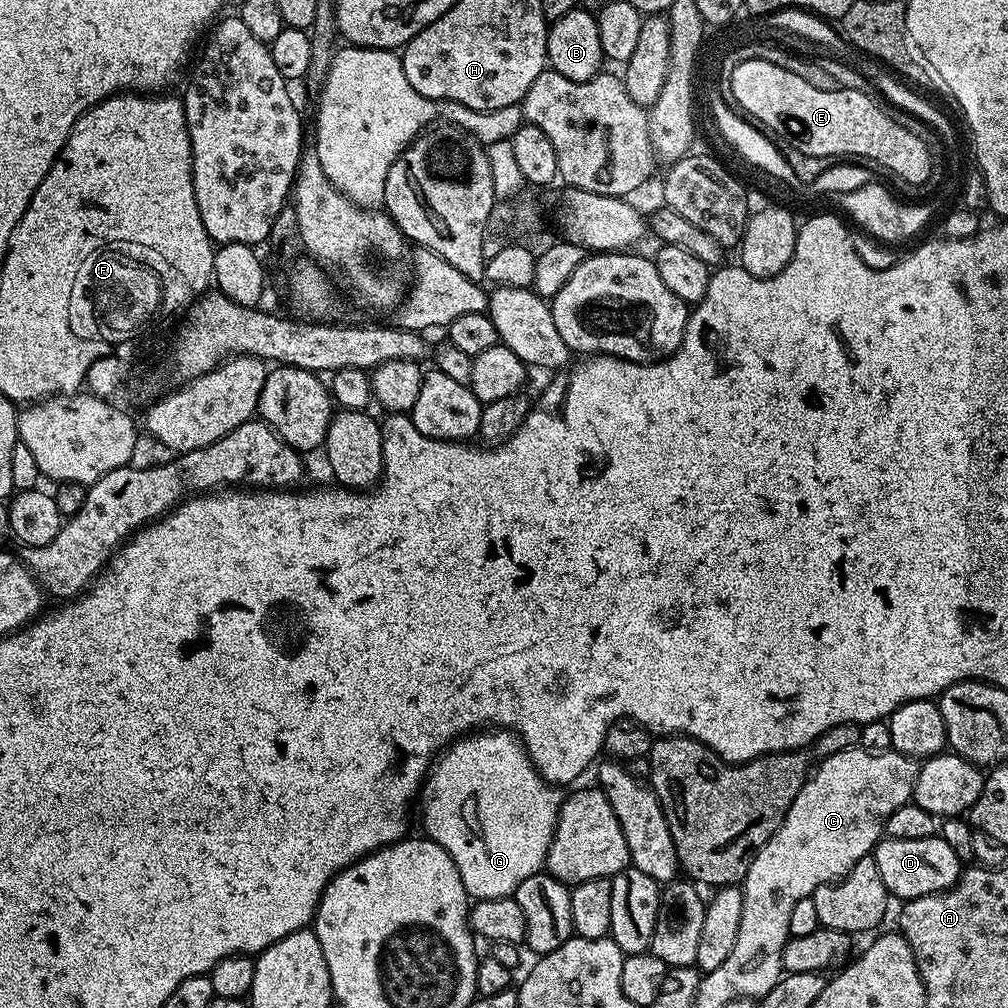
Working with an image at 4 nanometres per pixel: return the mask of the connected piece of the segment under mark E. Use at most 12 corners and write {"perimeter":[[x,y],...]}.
{"perimeter":[[742,62],[731,99],[803,154],[873,160],[912,186],[929,153],[866,93]]}

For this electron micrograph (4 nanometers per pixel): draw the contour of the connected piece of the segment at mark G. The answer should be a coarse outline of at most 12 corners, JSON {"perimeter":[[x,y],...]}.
{"perimeter":[[508,730],[453,740],[423,835],[473,901],[545,867],[561,789]]}

